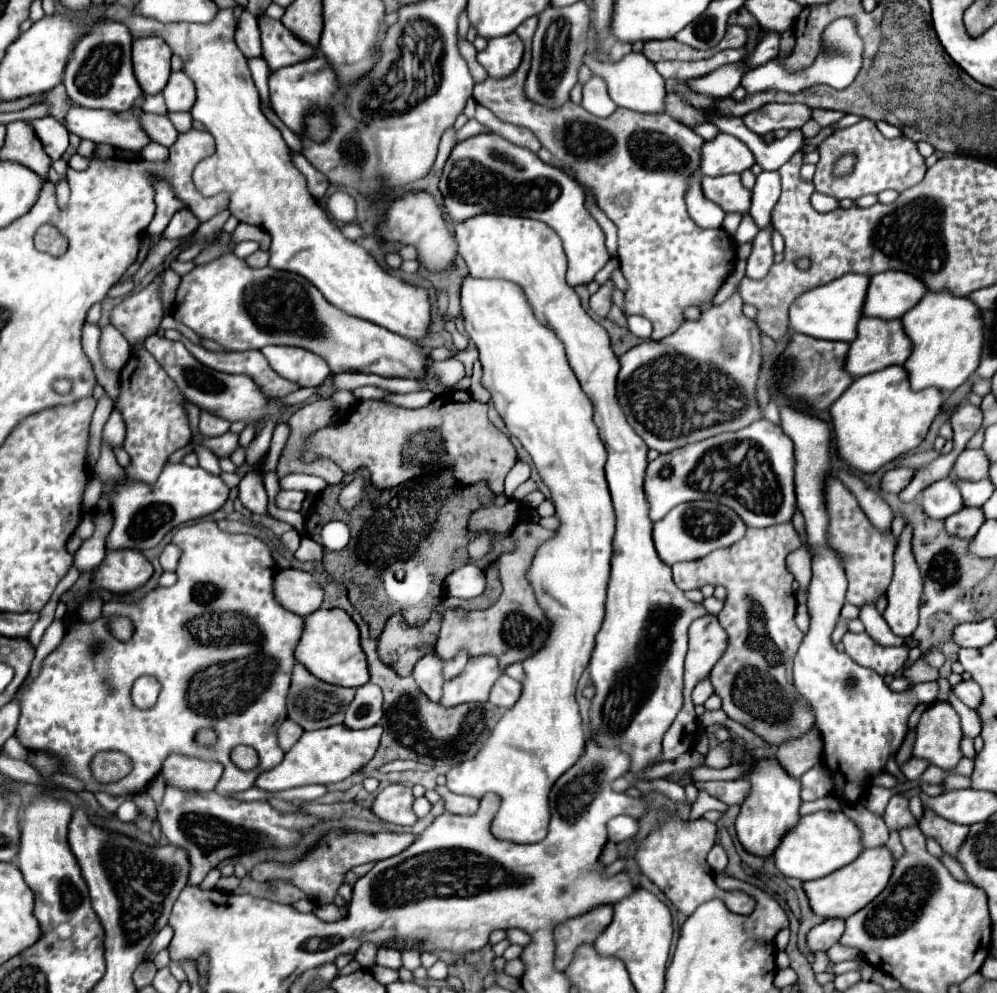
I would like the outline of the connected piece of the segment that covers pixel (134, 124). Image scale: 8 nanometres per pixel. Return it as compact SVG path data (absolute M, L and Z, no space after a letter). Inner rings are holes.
M72 107L66 113L66 129L70 133L76 133L82 139L90 139L94 143L110 143L116 149L124 149L124 151L130 151L140 157L142 149L152 143L152 141L148 141L148 133L144 133L144 129L140 129L140 113L144 113L144 111L128 109L124 113L112 113L112 111L100 111L100 109Z

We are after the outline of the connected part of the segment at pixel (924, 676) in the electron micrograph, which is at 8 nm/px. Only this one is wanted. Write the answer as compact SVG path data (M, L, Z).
M918 659L912 667L904 669L904 677L908 677L912 681L912 685L916 683L924 683L924 681L936 681L938 677L938 669L928 667L922 659Z

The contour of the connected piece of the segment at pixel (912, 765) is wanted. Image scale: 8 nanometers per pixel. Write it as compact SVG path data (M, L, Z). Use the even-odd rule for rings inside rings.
M912 757L912 759L902 767L902 773L904 773L910 781L914 781L914 779L918 779L918 777L926 771L928 765L930 765L930 763L928 763L926 759L916 759L916 757Z

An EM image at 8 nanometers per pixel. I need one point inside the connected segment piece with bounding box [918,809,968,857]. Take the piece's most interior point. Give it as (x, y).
(949, 835)

